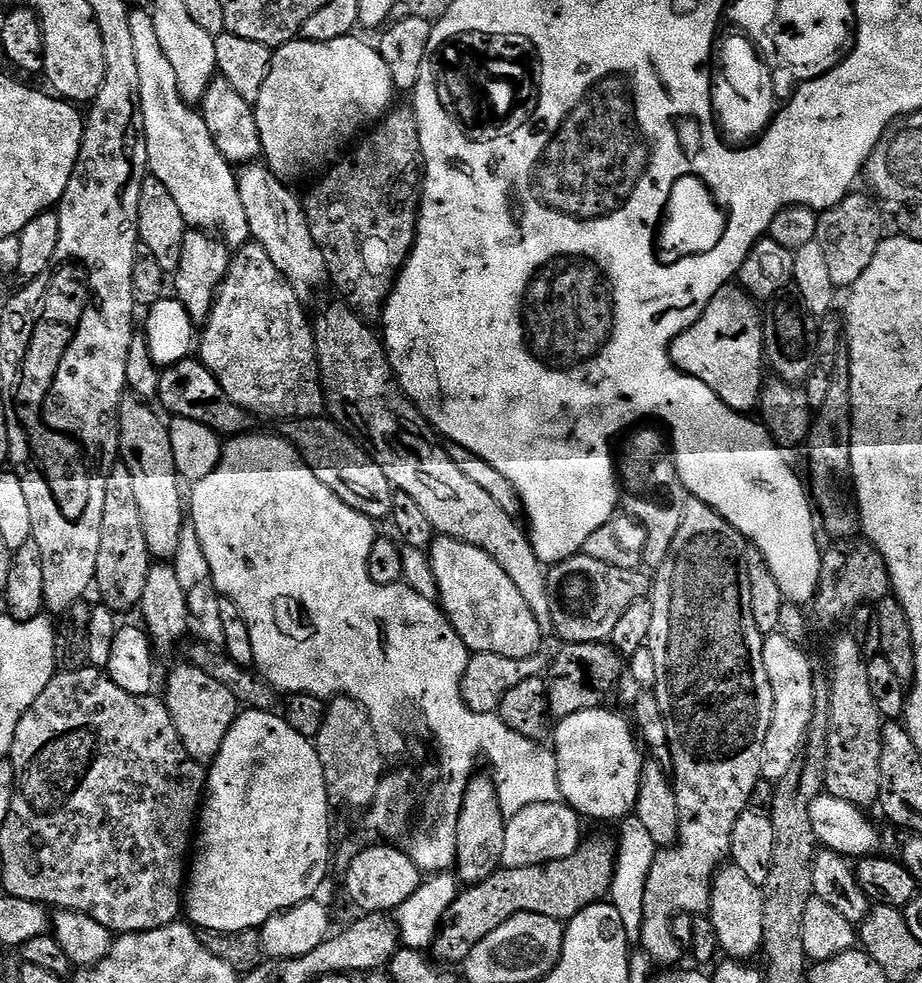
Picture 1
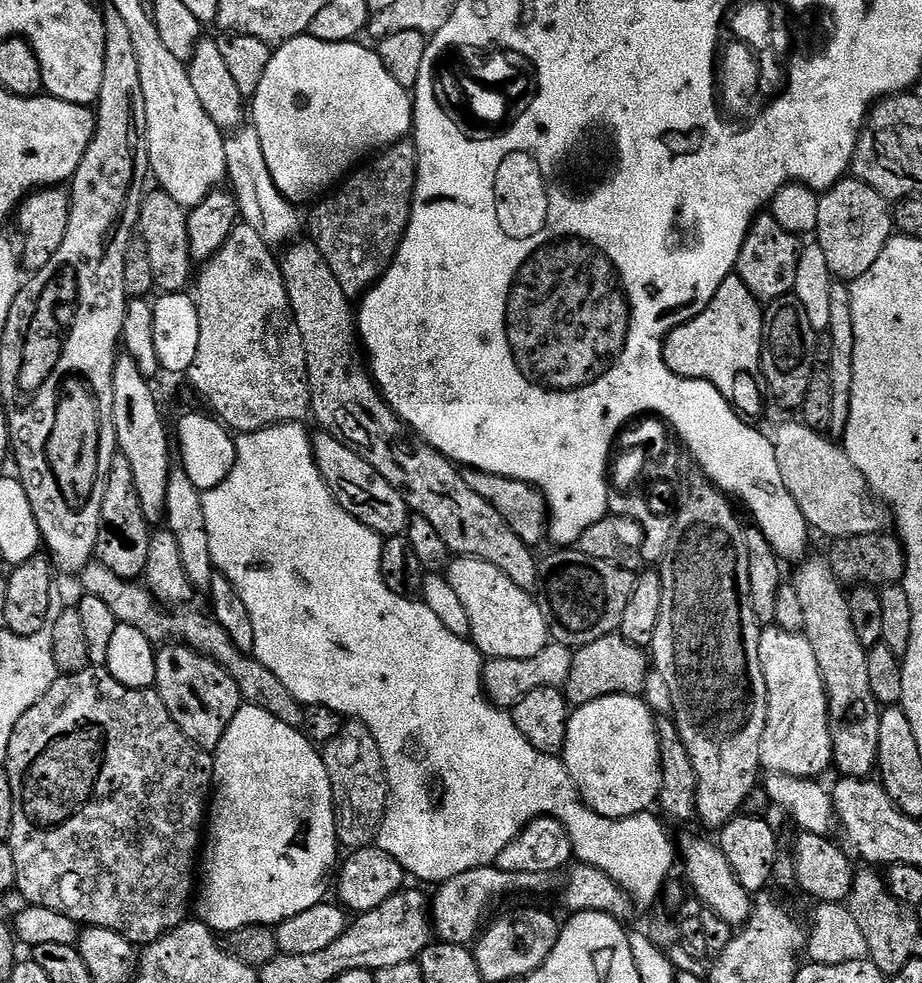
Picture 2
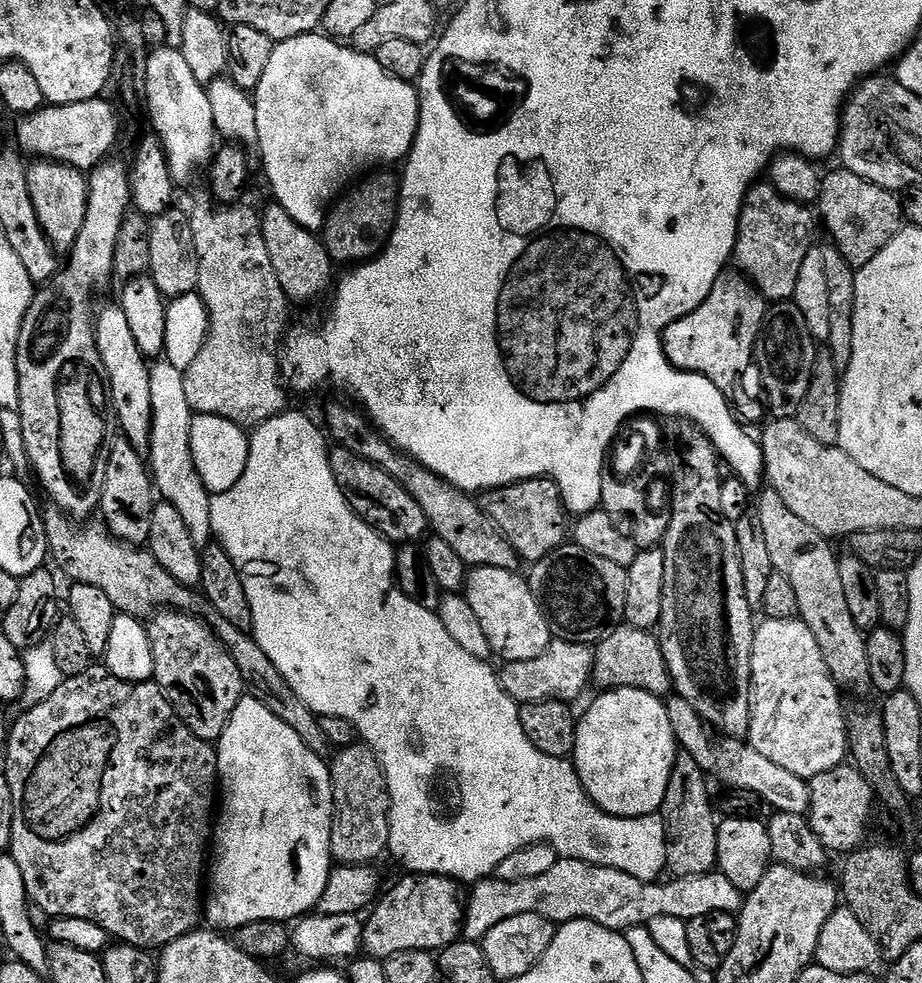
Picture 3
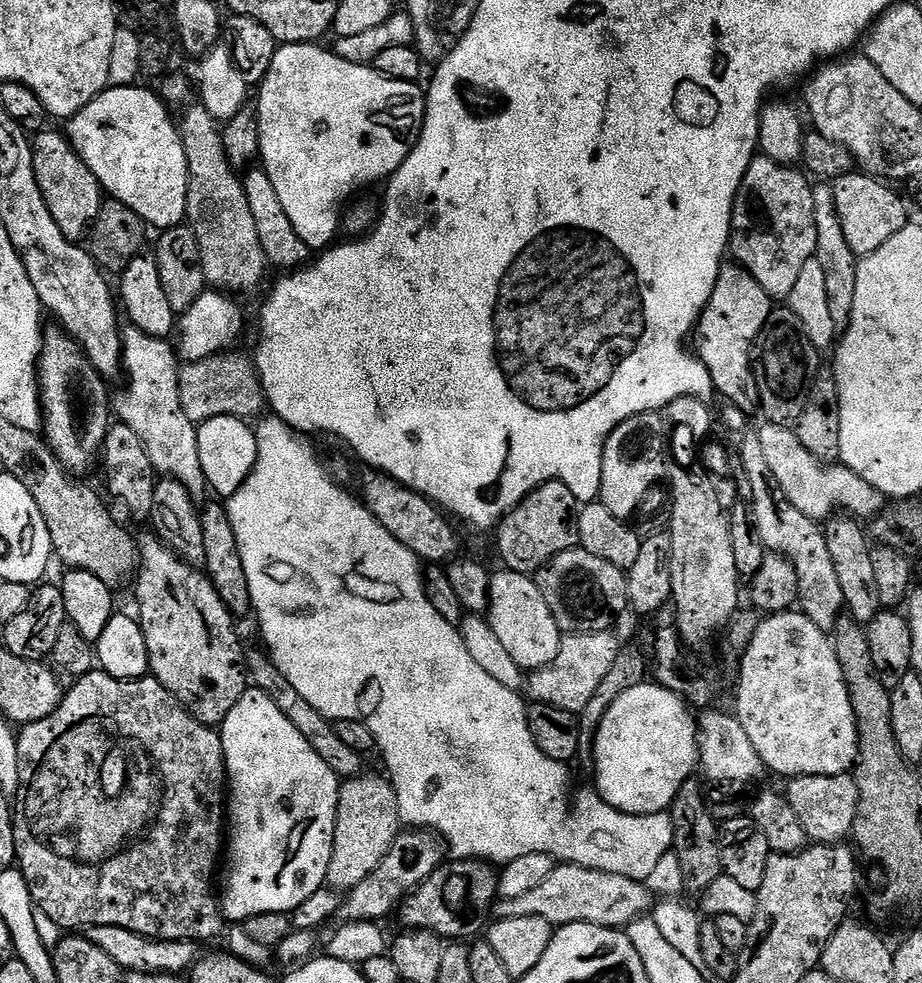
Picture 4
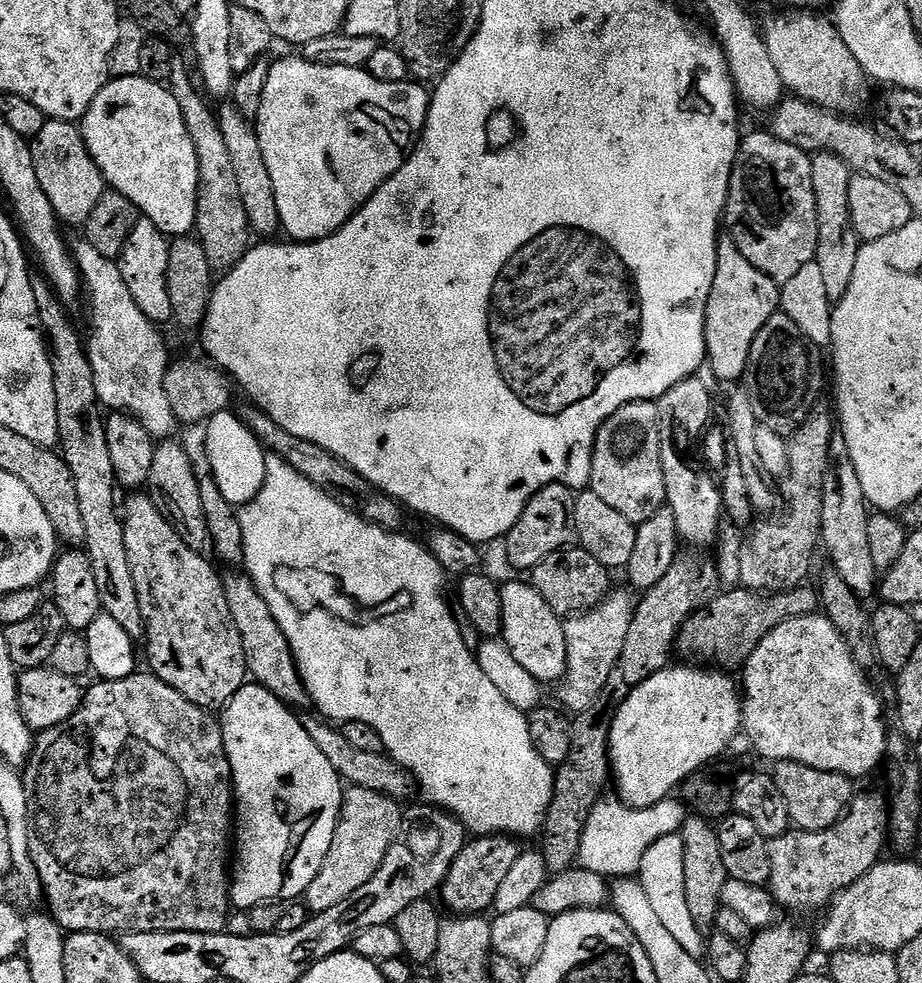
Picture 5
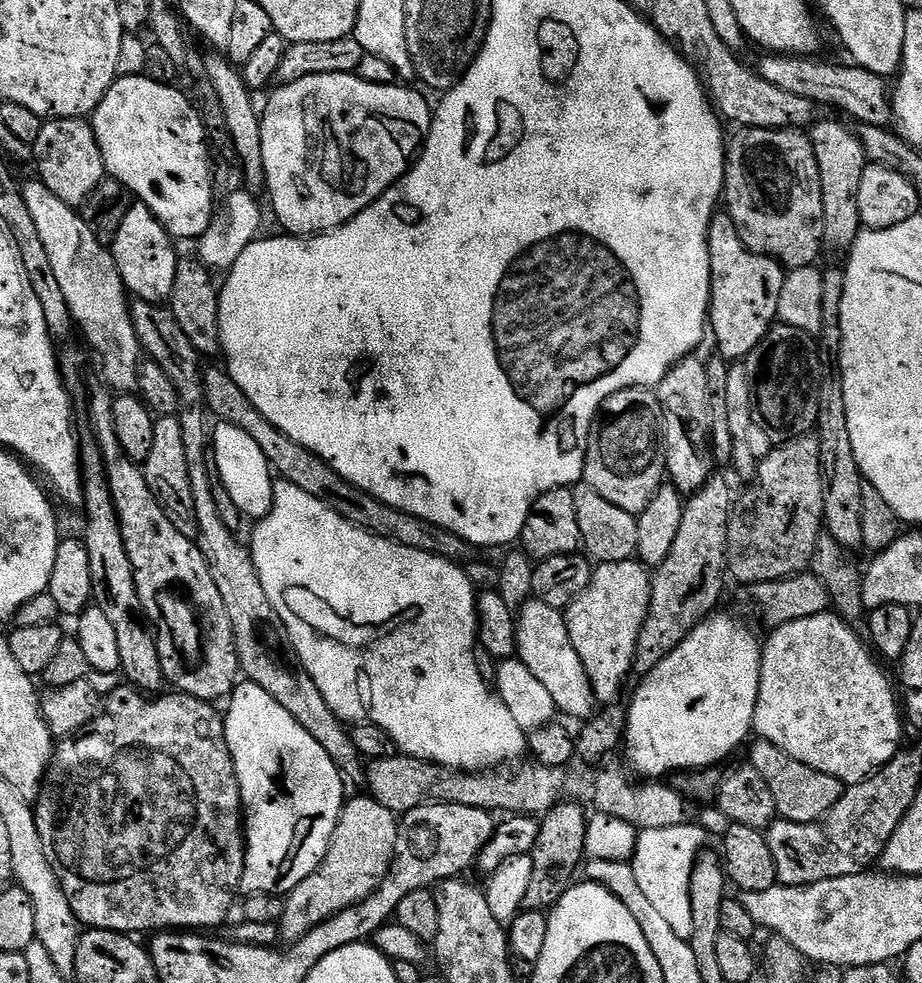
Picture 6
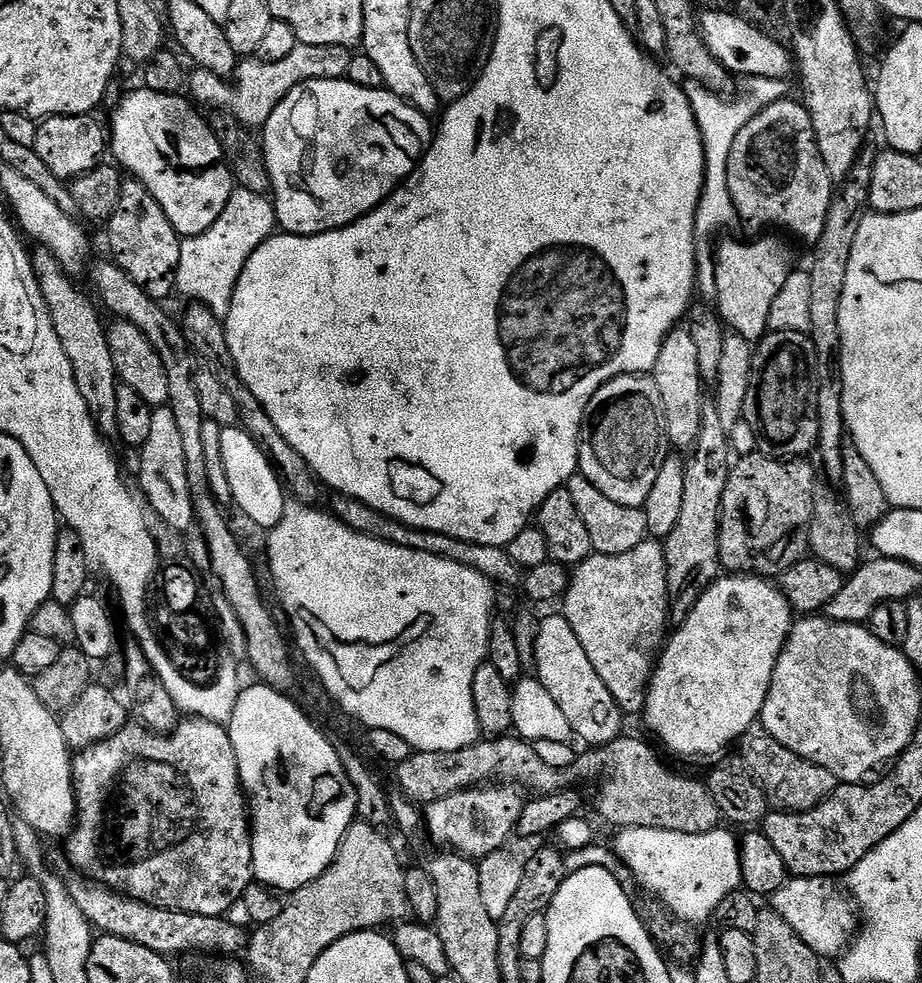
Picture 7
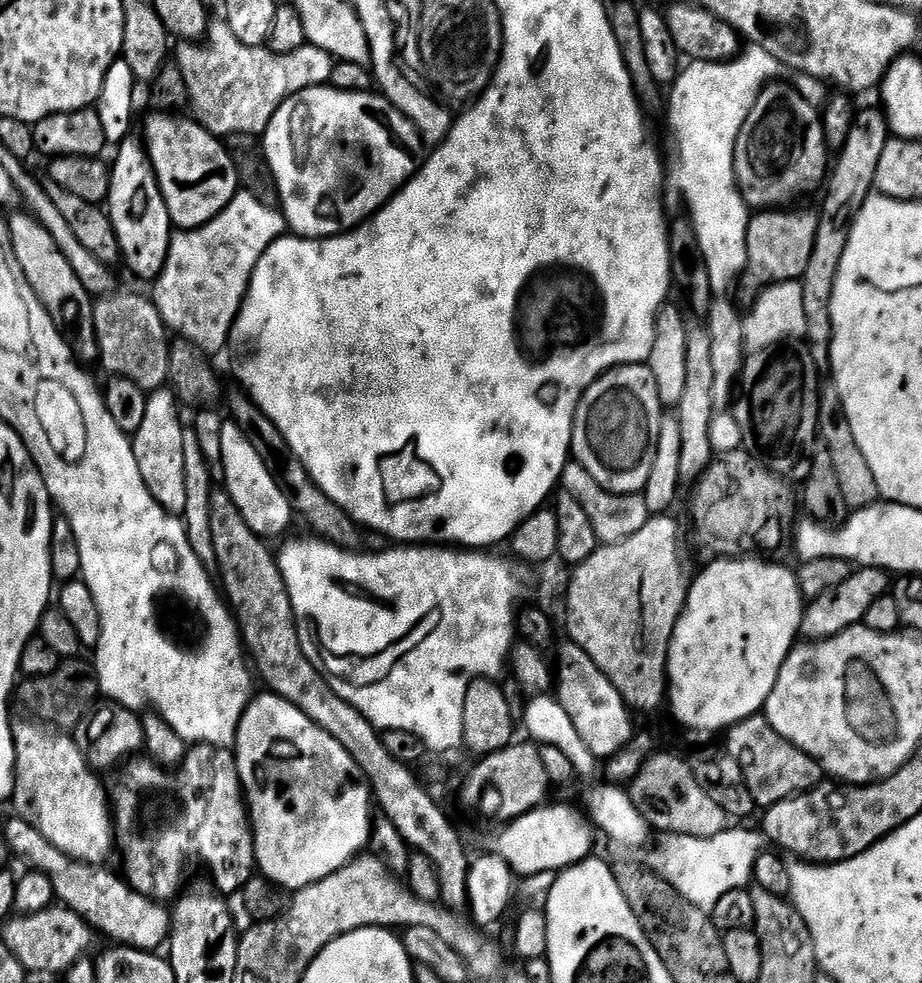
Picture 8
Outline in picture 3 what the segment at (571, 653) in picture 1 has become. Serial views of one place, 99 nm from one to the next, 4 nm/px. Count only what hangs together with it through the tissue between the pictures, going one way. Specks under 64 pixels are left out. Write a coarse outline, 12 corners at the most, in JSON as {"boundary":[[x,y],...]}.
{"boundary":[[623,623],[595,645],[600,690],[673,691],[659,639]]}

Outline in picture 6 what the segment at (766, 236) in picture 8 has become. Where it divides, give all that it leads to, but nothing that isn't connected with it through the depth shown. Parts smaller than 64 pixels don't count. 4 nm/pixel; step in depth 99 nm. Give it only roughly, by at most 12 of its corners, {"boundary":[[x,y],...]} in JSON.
{"boundary":[[727,211],[708,227],[710,336],[728,362],[777,323],[784,265]]}

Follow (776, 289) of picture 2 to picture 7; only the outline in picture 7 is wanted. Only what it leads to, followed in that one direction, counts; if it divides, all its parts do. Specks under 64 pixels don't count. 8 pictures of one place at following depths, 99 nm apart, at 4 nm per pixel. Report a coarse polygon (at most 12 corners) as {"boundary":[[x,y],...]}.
{"boundary":[[799,99],[734,139],[729,190],[752,234],[814,246],[834,181]]}

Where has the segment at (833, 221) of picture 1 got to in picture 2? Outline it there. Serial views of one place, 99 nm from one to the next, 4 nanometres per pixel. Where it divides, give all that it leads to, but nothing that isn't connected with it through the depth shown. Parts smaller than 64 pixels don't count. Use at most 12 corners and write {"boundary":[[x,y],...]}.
{"boundary":[[856,177],[820,196],[814,240],[837,281],[891,240],[888,198]]}

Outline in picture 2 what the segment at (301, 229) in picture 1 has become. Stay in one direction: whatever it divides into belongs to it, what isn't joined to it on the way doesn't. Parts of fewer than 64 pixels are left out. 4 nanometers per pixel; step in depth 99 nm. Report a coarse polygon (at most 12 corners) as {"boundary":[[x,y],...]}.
{"boundary":[[255,127],[225,139],[239,219],[269,246],[301,235]]}

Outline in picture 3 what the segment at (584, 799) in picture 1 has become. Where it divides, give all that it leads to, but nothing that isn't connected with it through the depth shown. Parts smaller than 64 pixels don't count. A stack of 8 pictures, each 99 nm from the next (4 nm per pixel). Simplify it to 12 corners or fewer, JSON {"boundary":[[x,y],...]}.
{"boundary":[[604,690],[574,763],[603,812],[655,816],[678,755],[667,703]]}

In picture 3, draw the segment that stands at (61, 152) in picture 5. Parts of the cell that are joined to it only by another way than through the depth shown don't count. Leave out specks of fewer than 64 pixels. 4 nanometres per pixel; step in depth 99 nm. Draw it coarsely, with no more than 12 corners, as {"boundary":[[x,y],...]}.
{"boundary":[[57,160],[26,168],[34,214],[50,246],[82,234],[88,178]]}

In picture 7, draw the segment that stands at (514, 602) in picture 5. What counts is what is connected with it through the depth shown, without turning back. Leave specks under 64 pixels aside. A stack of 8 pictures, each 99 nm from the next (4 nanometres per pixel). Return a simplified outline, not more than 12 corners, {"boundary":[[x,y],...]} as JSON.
{"boundary":[[562,614],[537,623],[534,676],[573,733],[608,744],[625,713]]}

